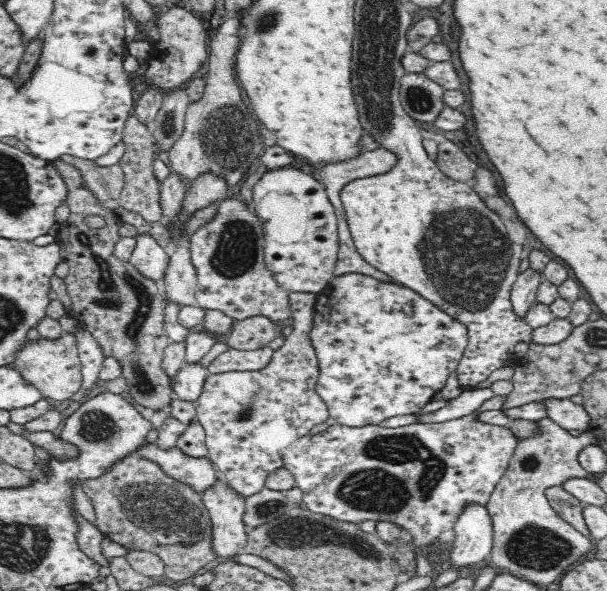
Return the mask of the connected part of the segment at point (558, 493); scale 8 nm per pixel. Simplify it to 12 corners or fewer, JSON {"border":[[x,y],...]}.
{"border":[[552,485],[545,495],[551,507],[578,532],[588,537],[584,504]]}

